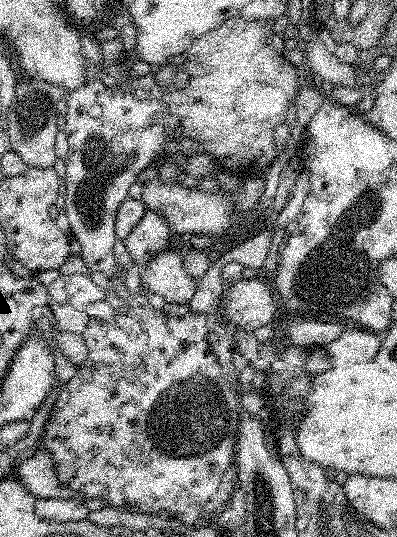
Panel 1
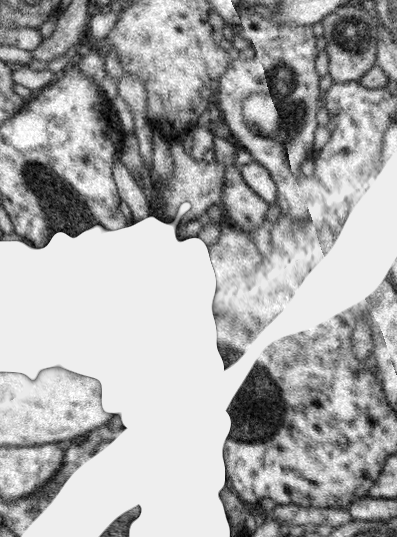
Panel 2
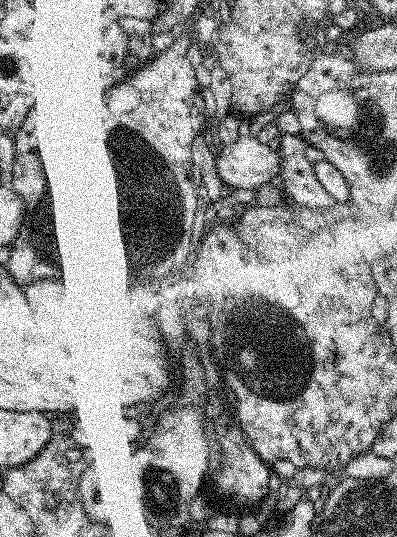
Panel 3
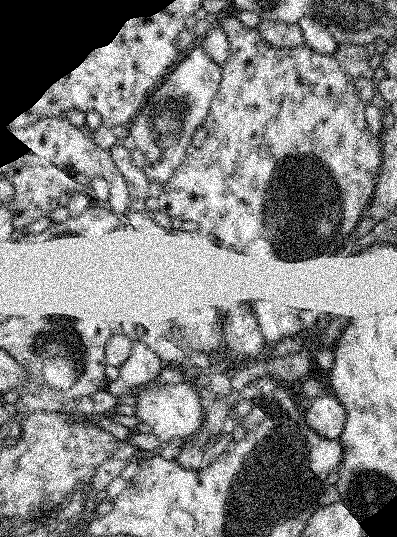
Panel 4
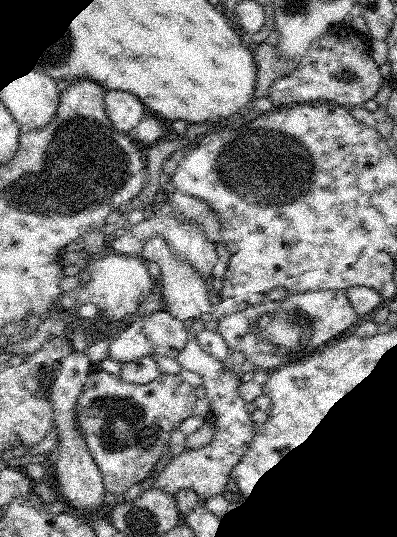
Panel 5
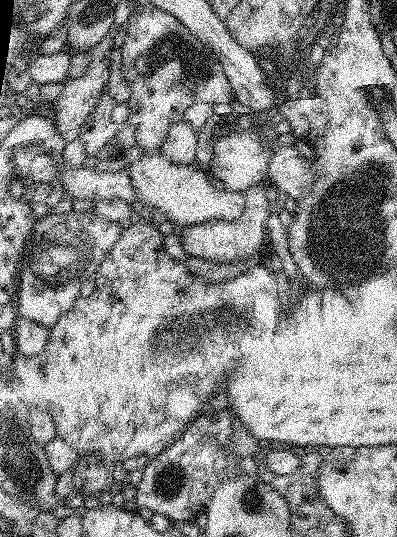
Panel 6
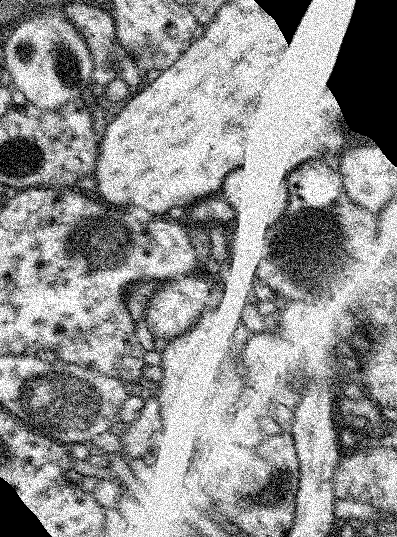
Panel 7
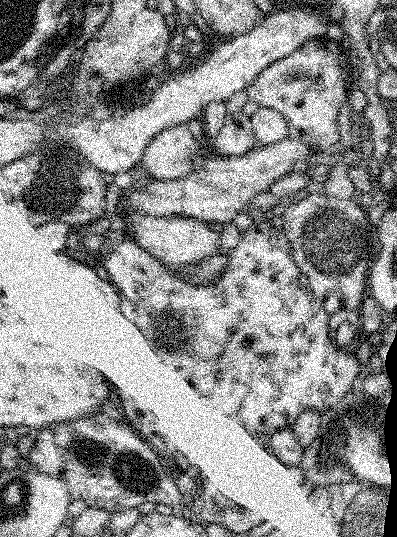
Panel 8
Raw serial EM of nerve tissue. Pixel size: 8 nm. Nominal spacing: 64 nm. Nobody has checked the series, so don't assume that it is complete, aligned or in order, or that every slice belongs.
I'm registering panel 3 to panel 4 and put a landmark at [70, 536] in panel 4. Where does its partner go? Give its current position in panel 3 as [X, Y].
[200, 11]

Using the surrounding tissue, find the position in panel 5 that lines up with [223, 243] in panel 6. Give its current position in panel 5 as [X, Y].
[188, 230]

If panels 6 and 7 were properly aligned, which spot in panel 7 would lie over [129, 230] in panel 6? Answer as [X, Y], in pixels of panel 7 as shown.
[127, 382]

